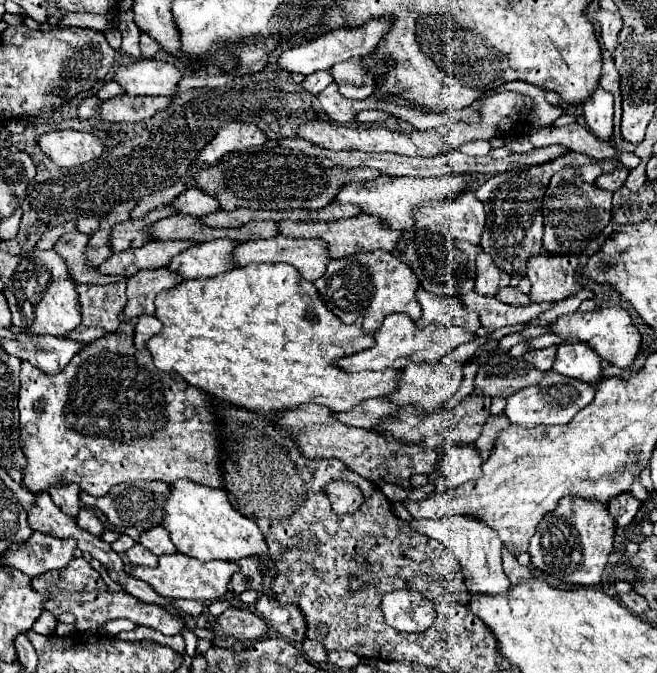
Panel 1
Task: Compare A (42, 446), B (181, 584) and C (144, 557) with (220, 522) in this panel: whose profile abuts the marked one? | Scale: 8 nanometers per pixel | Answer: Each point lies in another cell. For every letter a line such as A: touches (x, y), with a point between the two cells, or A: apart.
A: touches (196, 482)
B: touches (203, 560)
C: apart

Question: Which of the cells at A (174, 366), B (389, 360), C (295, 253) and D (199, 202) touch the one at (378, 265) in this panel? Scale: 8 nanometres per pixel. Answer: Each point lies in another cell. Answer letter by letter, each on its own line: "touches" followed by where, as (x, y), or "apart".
A: touches (336, 314)
B: touches (396, 312)
C: touches (324, 271)
D: apart

